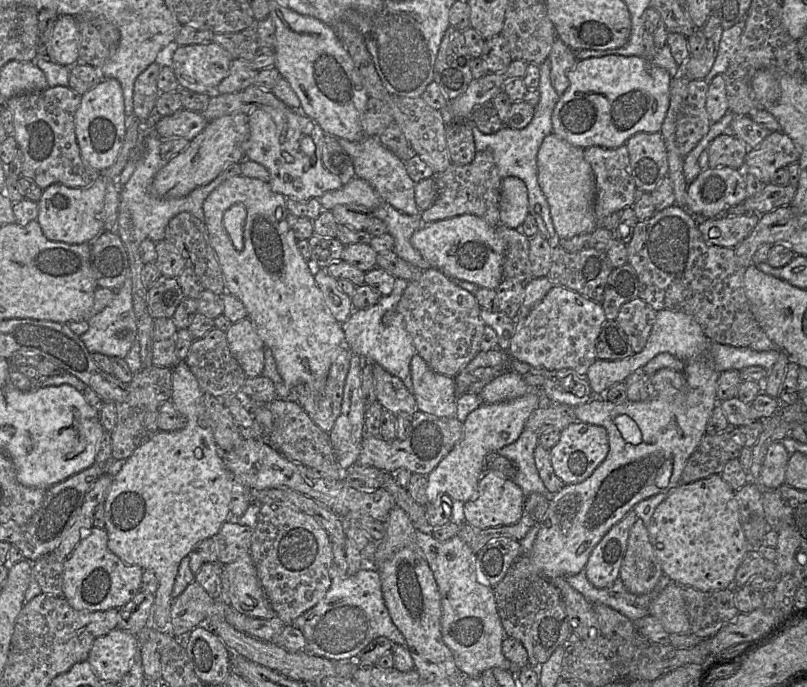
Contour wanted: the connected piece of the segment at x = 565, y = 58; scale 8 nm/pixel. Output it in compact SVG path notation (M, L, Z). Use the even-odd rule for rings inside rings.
M557 37L553 42L549 60L552 86L561 96L569 87L569 72L578 59L575 52Z

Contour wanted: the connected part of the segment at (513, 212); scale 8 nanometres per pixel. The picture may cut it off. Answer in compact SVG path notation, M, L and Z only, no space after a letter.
M508 176L502 179L499 223L510 228L520 228L528 215L528 190L518 177Z

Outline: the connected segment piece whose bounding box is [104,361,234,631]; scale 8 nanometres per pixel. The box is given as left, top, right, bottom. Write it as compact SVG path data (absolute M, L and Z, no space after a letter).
M178 361L172 369L172 394L175 408L185 417L185 426L175 431L157 431L146 443L126 459L113 477L104 501L105 527L108 549L128 565L151 570L157 577L158 588L151 607L153 628L170 631L171 592L181 560L201 541L214 537L230 518L233 474L218 454L218 446L211 429L204 424L203 392L185 361Z

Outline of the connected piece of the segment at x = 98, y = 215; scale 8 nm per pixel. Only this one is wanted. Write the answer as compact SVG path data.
M131 114L126 116L126 132L123 145L114 164L100 171L100 176L89 186L70 188L61 183L55 183L43 190L38 201L37 222L48 240L64 242L67 244L82 244L93 242L104 229L104 199L106 194L107 179L119 178L128 160L135 159L135 146L140 134L141 121Z

